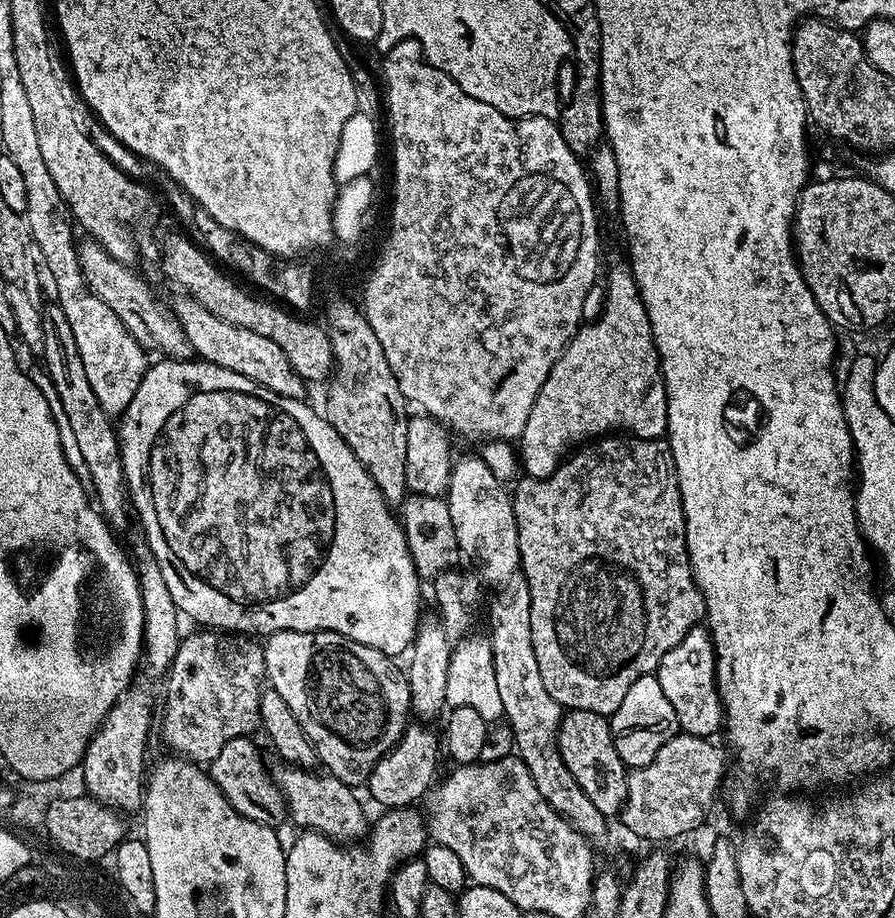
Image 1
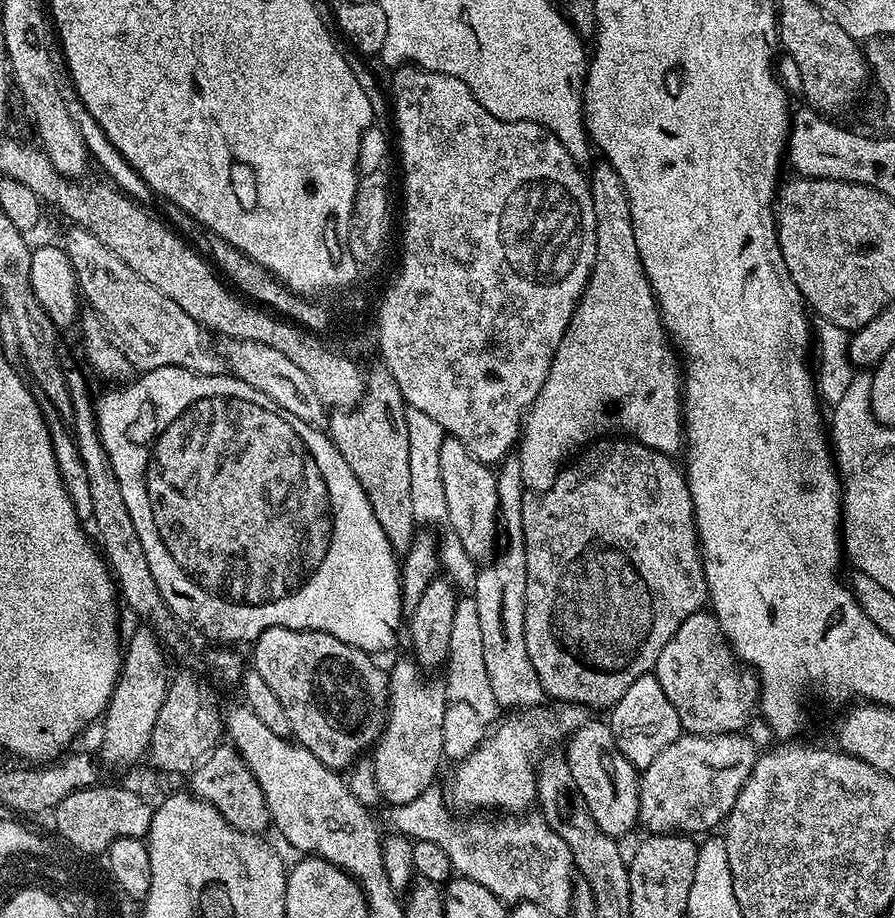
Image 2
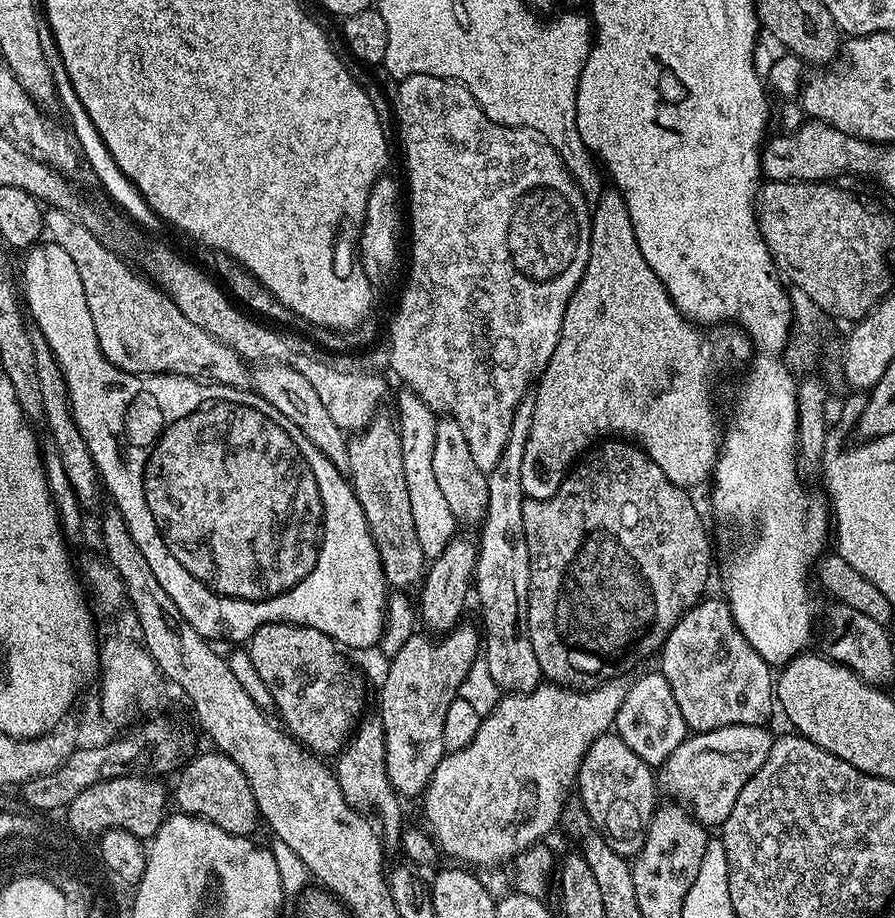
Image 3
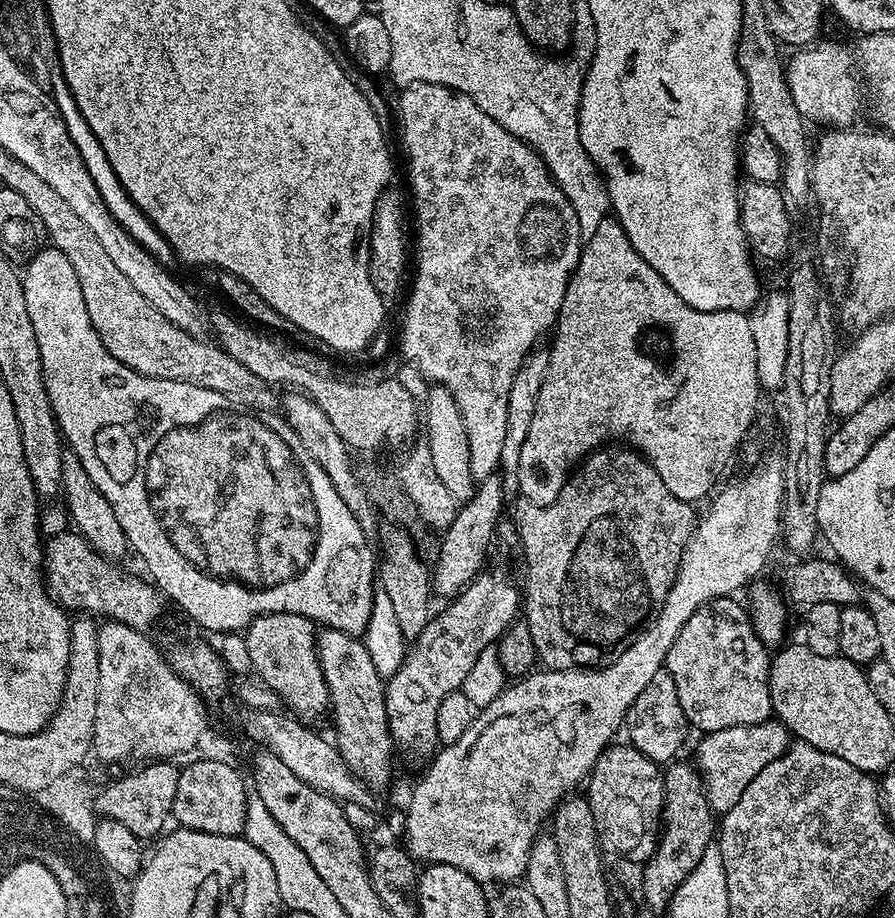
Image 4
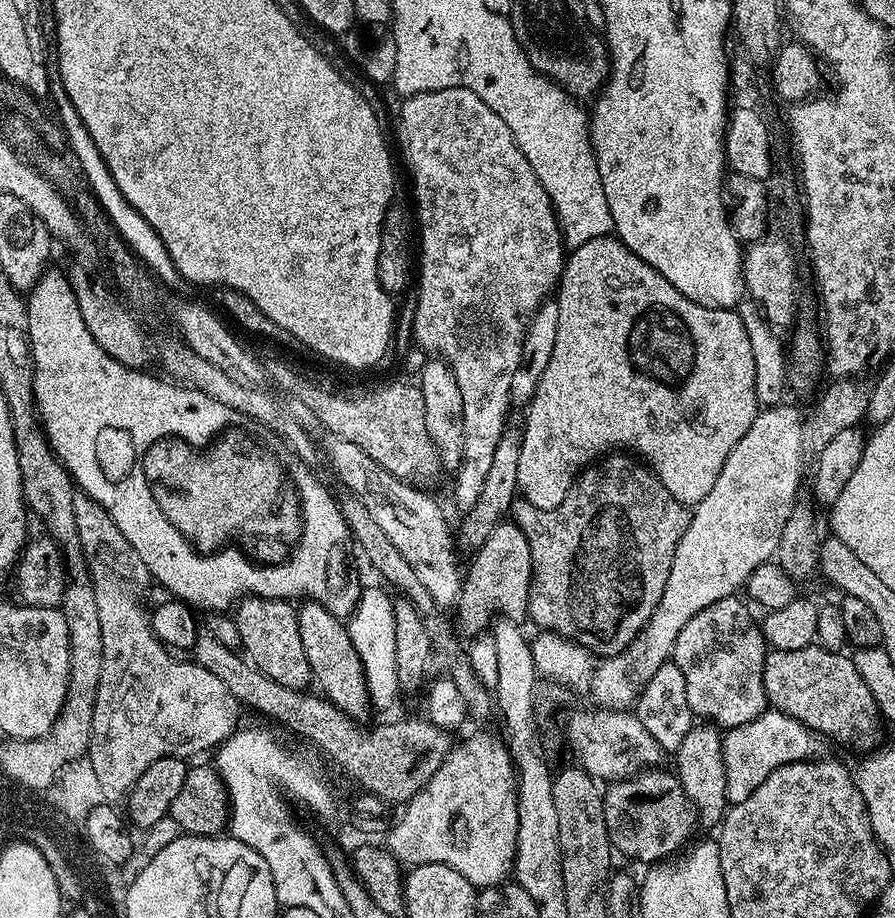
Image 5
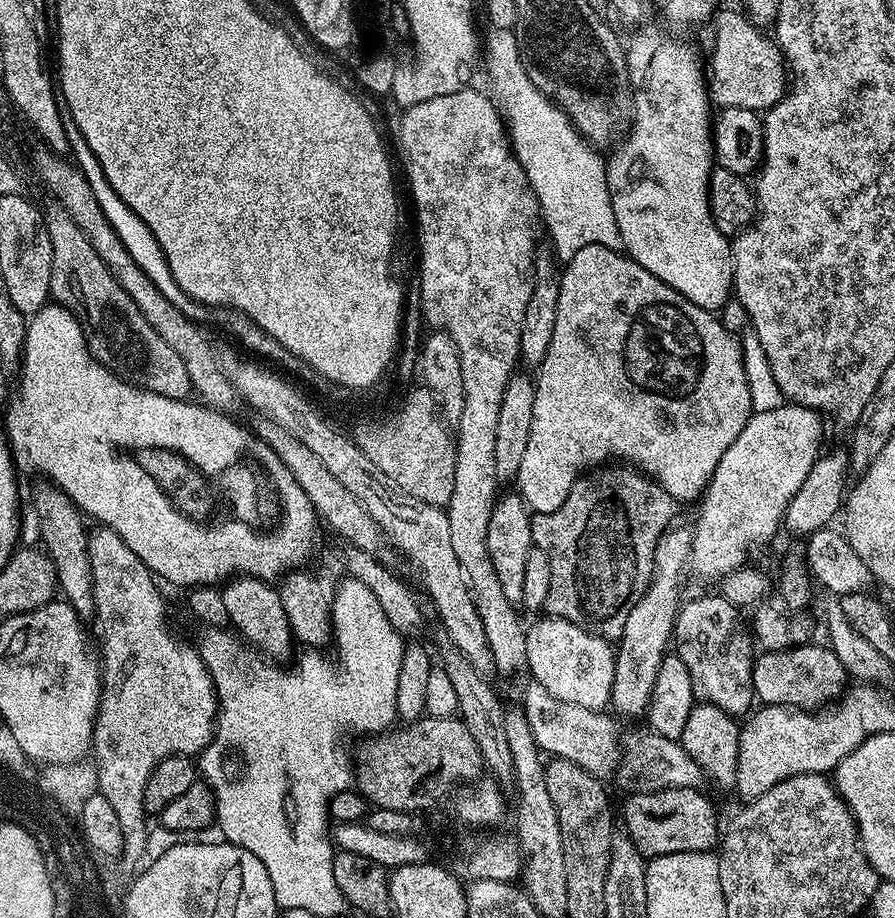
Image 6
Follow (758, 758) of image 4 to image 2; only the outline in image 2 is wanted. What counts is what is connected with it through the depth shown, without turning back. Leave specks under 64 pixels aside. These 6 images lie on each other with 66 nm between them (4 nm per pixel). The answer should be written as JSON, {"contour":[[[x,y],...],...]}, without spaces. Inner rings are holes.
{"contour":[[[681,734],[650,766],[640,772],[639,823],[644,832],[708,834],[725,823],[756,764],[758,748],[744,734],[693,736]]]}

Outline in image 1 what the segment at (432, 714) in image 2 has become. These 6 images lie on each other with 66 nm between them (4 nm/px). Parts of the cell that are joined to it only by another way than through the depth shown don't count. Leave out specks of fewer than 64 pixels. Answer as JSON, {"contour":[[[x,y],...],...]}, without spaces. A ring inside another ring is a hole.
{"contour":[[[420,722],[409,723],[404,730],[403,738],[387,752],[369,774],[366,789],[368,788],[369,794],[381,804],[381,809],[407,808],[415,805],[415,800],[423,801],[429,795],[437,779],[436,763],[440,760],[440,752],[442,756],[442,740],[437,733],[435,736],[428,728],[431,727]]]}

